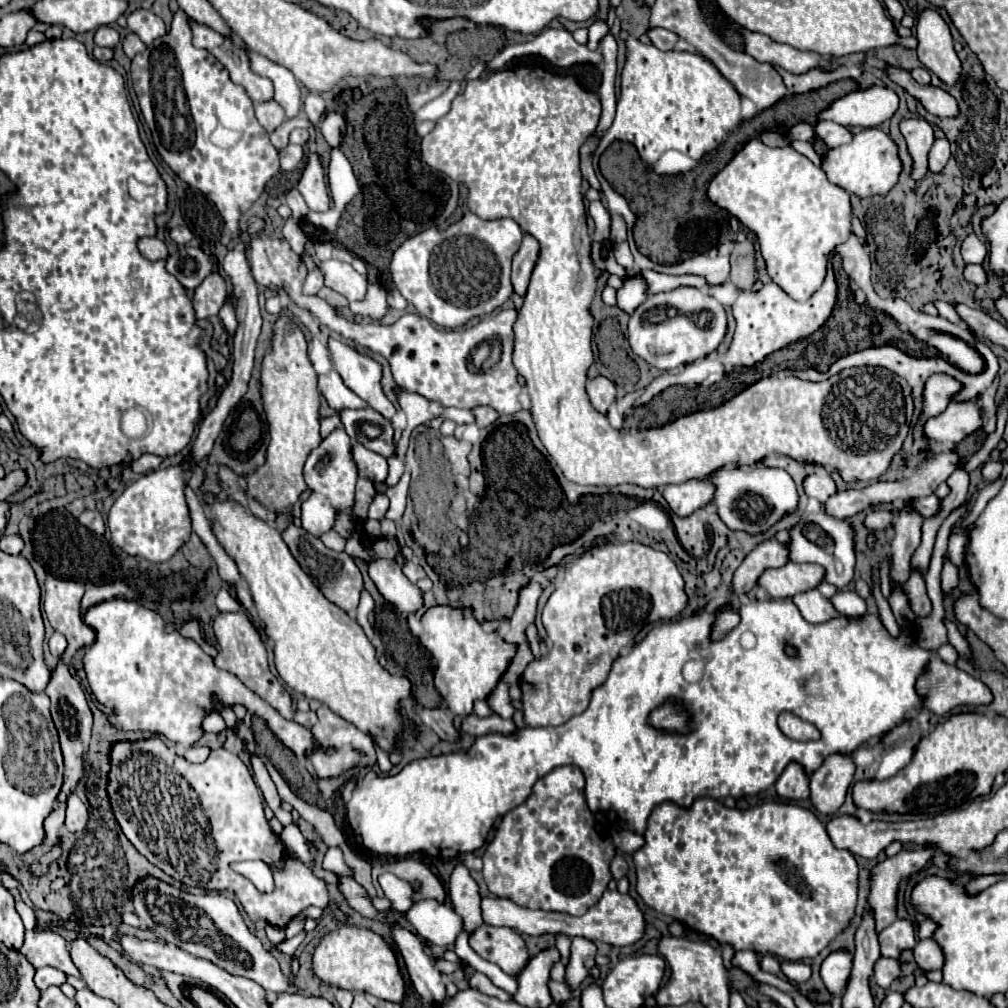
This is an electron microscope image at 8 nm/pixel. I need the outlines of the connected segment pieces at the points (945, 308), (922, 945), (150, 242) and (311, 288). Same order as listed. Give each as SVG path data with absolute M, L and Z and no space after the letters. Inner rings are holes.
M935 302L935 306L937 306L939 314L943 318L947 318L949 322L953 322L953 324L959 324L961 322L961 316L955 312L955 308L951 304L947 304L947 302Z
M933 938L919 940L919 944L913 950L913 956L915 956L915 962L925 972L929 972L929 970L941 970L943 964L945 964L945 954L943 954L941 946Z
M141 238L139 240L139 252L147 260L165 260L167 258L167 246L159 238Z
M315 268L313 272L309 272L309 274L307 274L305 286L303 286L303 294L313 296L313 294L317 294L321 288L323 288L323 276L321 276L321 274L319 274L319 270Z

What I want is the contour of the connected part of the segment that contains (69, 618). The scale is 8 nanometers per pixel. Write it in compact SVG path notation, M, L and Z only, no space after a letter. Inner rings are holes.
M47 574L43 608L51 626L57 632L61 632L69 642L69 648L63 654L63 658L71 658L79 648L95 642L95 632L91 630L91 626L83 622L81 616L83 594L85 594L83 582L61 580Z

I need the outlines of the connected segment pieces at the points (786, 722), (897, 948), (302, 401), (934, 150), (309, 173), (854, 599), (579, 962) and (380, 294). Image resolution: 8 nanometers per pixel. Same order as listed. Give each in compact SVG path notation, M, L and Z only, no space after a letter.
M781 714L779 716L779 728L783 734L787 734L793 740L815 740L819 738L819 730L811 726L809 722L803 722L801 718L795 718L793 714Z
M895 920L879 934L881 954L887 958L899 958L899 954L917 944L915 926L909 920Z
M279 318L275 324L273 348L269 354L265 354L261 368L261 396L269 422L271 442L267 448L265 464L253 474L245 476L247 494L269 510L289 512L289 504L295 504L307 490L303 480L303 464L311 450L317 448L323 440L319 434L321 394L317 390L317 374L309 362L303 334L289 318Z
M935 138L931 150L929 150L929 170L941 172L943 166L949 160L949 140L947 138Z
M315 152L309 154L305 172L297 184L297 190L305 198L307 206L317 212L325 212L331 208L331 194L329 194L329 184L321 166L321 160Z
M839 590L833 598L829 598L829 602L843 616L855 618L855 616L863 616L867 612L865 600L859 598L859 594L855 594L855 590Z
M585 938L571 940L571 958L565 972L565 984L571 988L571 992L581 988L581 984L587 980L589 970L595 964L595 952L597 948L591 940Z
M369 284L365 300L361 300L361 302L351 302L349 308L351 308L353 314L367 316L367 318L371 318L371 320L381 320L381 318L387 314L387 310L389 310L387 292L385 292L379 284Z

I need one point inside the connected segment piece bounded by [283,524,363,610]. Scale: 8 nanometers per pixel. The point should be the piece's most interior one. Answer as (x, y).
(334, 573)

